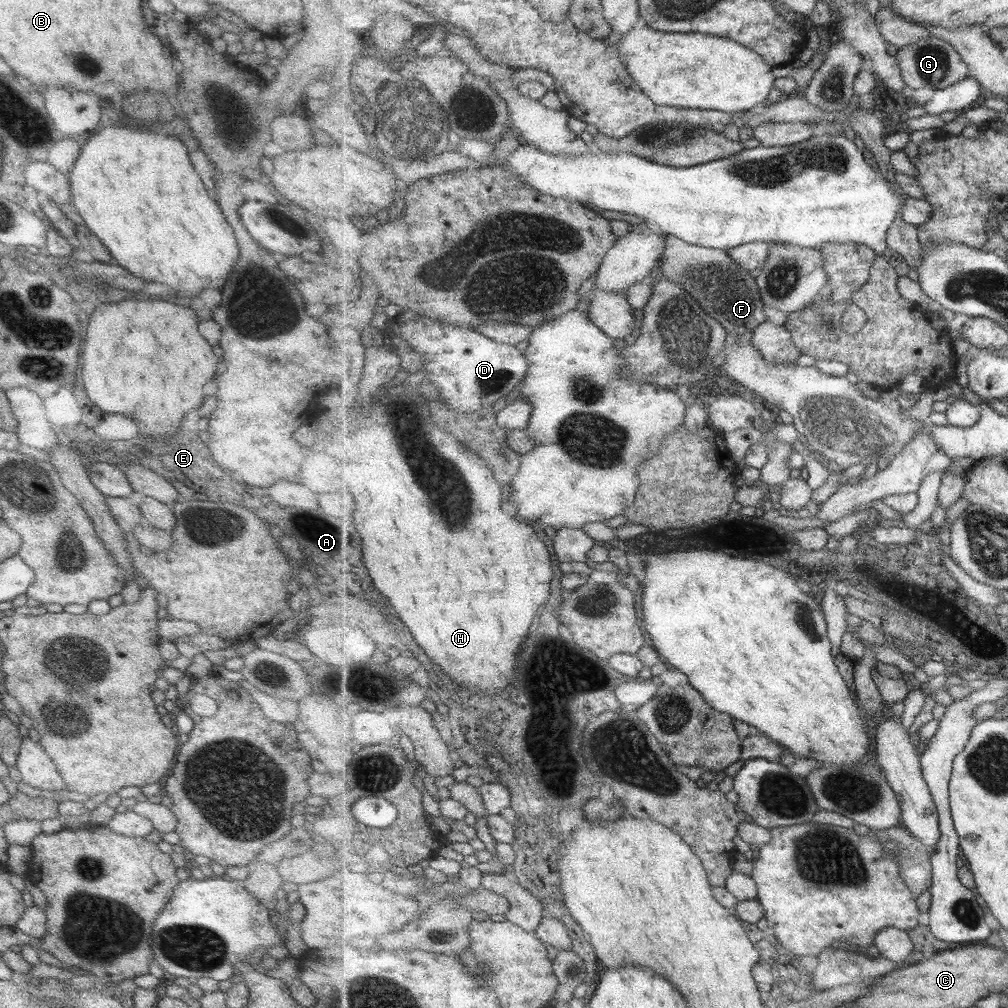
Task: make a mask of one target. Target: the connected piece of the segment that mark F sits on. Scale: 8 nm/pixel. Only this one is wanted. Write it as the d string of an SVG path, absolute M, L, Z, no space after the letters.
M667 235L665 250L660 260L660 273L664 278L682 286L689 294L728 330L729 335L737 337L745 332L755 332L765 322L766 304L762 299L762 290L757 282L756 273L745 270L729 253L729 250L713 249L693 245L677 236Z

